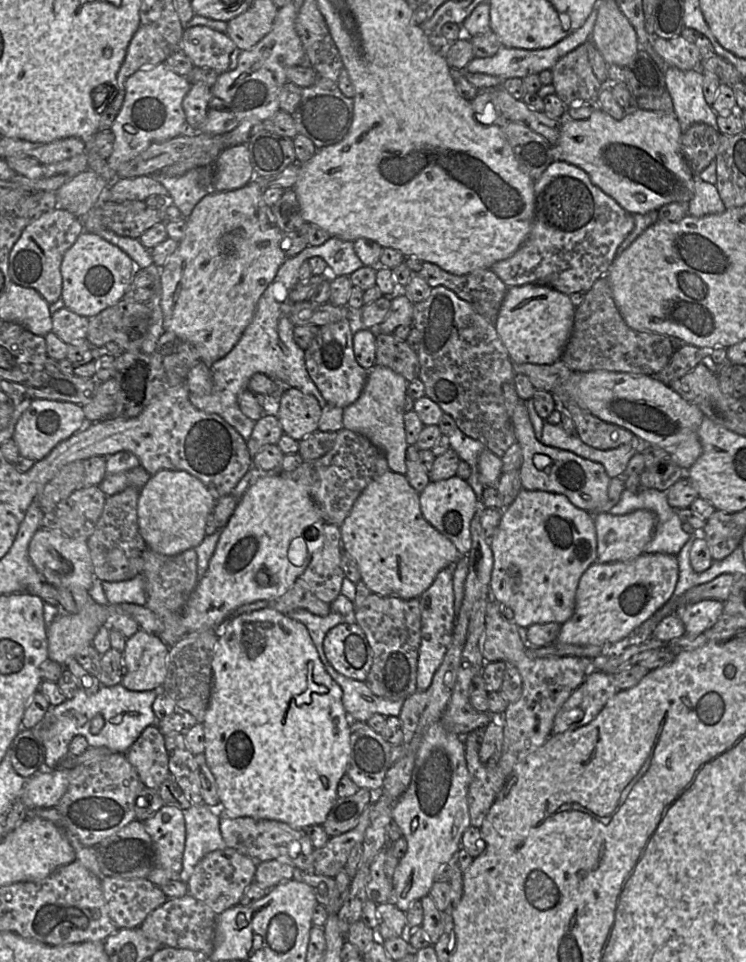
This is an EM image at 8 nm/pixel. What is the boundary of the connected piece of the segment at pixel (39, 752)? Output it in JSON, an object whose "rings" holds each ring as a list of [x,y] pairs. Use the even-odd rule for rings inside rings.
{"rings":[[[21,729],[7,752],[16,773],[24,779],[34,775],[45,762],[45,748],[31,730]]]}

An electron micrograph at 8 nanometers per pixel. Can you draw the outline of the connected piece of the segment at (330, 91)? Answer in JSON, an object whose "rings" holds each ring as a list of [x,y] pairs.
{"rings":[[[318,78],[314,85],[302,88],[301,100],[291,114],[298,134],[309,138],[317,149],[340,142],[349,132],[353,119],[353,99],[346,97],[336,81]]]}

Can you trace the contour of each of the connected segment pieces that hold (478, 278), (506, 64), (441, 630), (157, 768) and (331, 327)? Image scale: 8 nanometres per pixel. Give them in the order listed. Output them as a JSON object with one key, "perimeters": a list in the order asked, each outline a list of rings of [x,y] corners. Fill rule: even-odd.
{"perimeters":[[[[423,262],[421,270],[416,274],[431,288],[444,286],[452,290],[494,326],[508,288],[490,269],[478,269],[466,275],[453,275],[436,264]]],[[[596,3],[594,9],[592,10],[591,14],[589,15],[585,23],[579,29],[577,29],[576,31],[574,31],[564,39],[562,39],[554,46],[545,49],[538,49],[538,50],[505,48],[502,46],[500,50],[492,57],[486,57],[486,58],[474,57],[468,63],[465,71],[471,73],[481,73],[490,76],[495,76],[502,80],[505,80],[508,78],[522,79],[531,74],[538,75],[540,72],[544,70],[551,70],[551,68],[556,64],[556,62],[560,58],[562,58],[572,50],[576,49],[580,45],[590,41],[597,16],[598,16],[598,11],[597,11],[597,3]]],[[[455,564],[442,569],[436,576],[432,585],[419,597],[421,611],[421,643],[417,666],[417,690],[427,690],[433,680],[434,674],[441,665],[445,653],[453,640],[455,626],[453,572]]],[[[156,724],[146,727],[125,755],[146,788],[158,790],[169,776],[164,735]]],[[[349,319],[328,323],[319,328],[311,345],[305,350],[307,372],[321,395],[328,404],[342,408],[359,398],[368,377],[368,370],[359,365],[355,359],[353,335]]]]}

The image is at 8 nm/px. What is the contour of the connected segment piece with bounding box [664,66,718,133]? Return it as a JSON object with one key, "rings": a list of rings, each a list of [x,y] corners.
{"rings":[[[670,66],[664,77],[682,133],[698,122],[717,129],[718,115],[704,98],[701,70],[684,71]]]}

